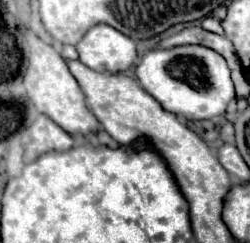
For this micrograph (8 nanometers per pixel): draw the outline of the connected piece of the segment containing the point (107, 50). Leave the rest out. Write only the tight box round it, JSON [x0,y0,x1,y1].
[77,25,135,73]

